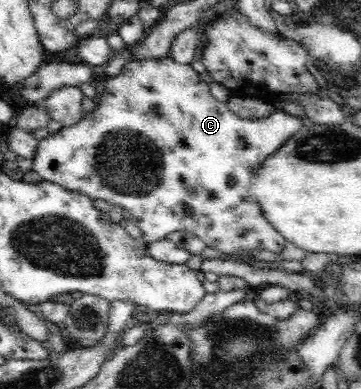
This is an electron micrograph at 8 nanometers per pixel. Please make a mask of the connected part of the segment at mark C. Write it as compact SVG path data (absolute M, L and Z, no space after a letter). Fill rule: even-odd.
M171 58L160 61L146 60L143 64L128 61L119 75L109 78L105 83L105 90L106 92L99 97L98 106L91 112L91 115L85 116L79 123L63 127L59 132L39 140L39 149L37 149L37 155L33 157L31 169L38 173L42 180L63 187L65 190L84 194L93 201L97 199L103 200L103 202L107 201L110 205L117 205L124 211L130 211L132 223L141 229L143 242L162 240L176 231L186 231L198 237L207 247L219 249L223 253L229 251L229 253L234 253L237 259L239 257L252 259L251 253L255 250L272 251L273 253L284 252L287 240L267 221L259 202L254 197L253 173L257 174L257 171L263 167L263 163L279 147L283 147L287 139L290 139L301 129L314 127L311 120L304 116L294 117L283 110L274 110L271 115L262 119L241 119L226 104L222 104L212 95L209 85L205 81L201 81L201 77L191 65L178 63Z

